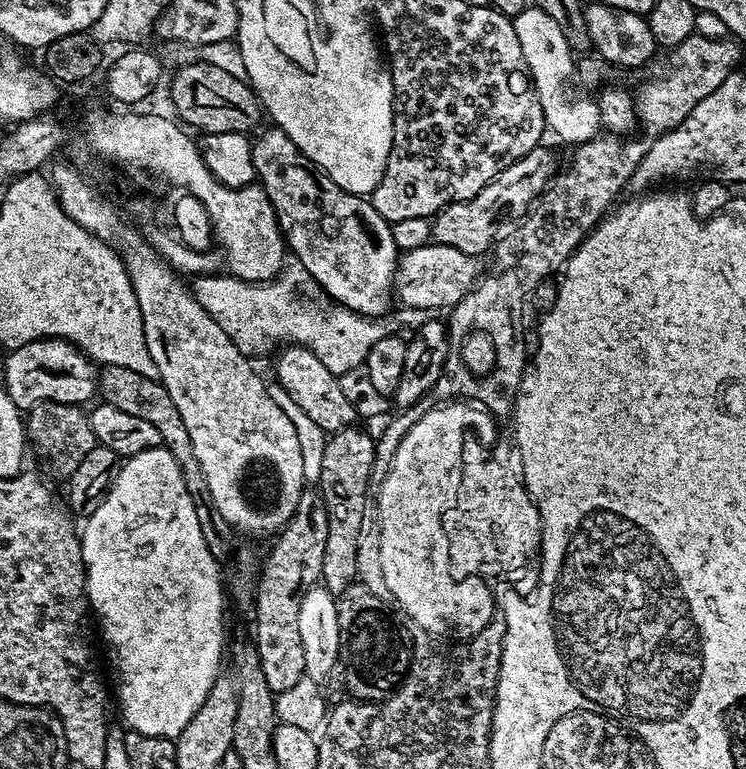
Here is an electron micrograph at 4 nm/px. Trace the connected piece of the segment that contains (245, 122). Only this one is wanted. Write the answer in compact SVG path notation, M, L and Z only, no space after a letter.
M202 58L197 59L197 64L182 65L173 74L172 108L177 112L175 115L189 129L201 128L201 133L204 134L209 132L248 134L251 133L251 128L261 127L262 105L259 98L256 97L255 88L248 83L247 79L234 74L226 74L226 70L213 64L207 64Z

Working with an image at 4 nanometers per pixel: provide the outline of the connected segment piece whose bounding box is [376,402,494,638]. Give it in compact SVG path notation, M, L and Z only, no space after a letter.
M440 402L432 407L426 414L422 414L422 418L418 418L418 422L414 422L414 426L410 426L410 430L402 438L402 442L398 442L398 450L394 454L394 458L388 467L388 473L379 481L380 493L376 496L376 516L378 527L381 530L381 550L380 550L380 565L382 566L382 578L388 587L387 595L391 597L402 611L411 618L415 627L429 632L436 638L474 638L483 630L493 618L494 609L492 609L492 592L487 583L481 580L479 576L468 576L464 580L455 580L455 578L448 572L448 550L444 538L444 526L442 523L442 508L439 508L436 503L440 500L440 475L443 474L447 468L453 470L461 467L461 460L463 458L463 450L466 447L466 440L464 435L471 430L475 424L484 424L490 420L489 413L483 407L477 406L472 402Z

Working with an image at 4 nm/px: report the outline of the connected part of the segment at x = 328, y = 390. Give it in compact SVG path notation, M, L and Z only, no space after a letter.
M284 346L279 349L280 357L276 360L275 383L280 384L296 400L298 406L316 422L324 433L333 434L341 428L347 428L357 419L357 411L342 392L339 379L333 376L308 348Z

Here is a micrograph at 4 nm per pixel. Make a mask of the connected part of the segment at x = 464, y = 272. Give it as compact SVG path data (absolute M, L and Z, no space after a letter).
M427 242L421 248L405 251L396 262L394 296L408 308L455 308L482 275L481 261L462 254L454 246Z

